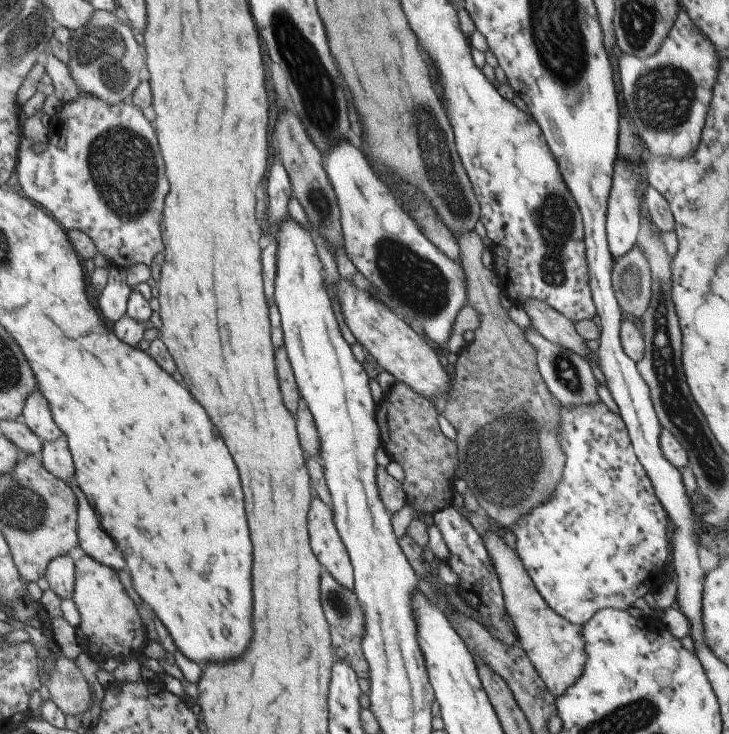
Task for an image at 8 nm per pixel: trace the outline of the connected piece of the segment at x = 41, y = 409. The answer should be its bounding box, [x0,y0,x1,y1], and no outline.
[20,390,63,442]

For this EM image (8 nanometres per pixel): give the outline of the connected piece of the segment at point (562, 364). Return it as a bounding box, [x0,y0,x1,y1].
[521,327,599,406]

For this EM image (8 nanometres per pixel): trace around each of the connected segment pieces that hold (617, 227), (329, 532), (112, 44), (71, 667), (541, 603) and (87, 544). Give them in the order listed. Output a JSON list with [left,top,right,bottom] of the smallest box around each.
[[605,152,641,260],[307,496,352,590],[66,10,141,104],[47,655,92,715],[483,524,585,696],[71,486,123,570]]

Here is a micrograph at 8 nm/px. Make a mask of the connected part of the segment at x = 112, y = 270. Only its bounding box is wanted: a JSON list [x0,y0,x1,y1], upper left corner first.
[97,267,132,322]

